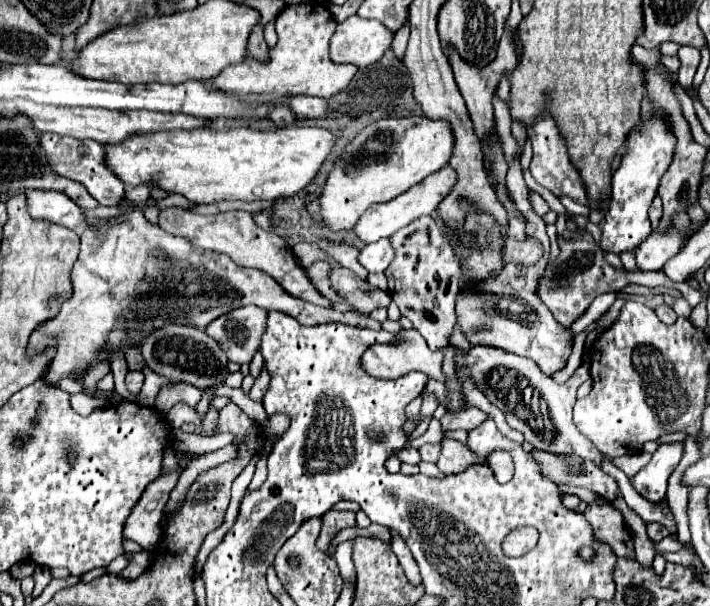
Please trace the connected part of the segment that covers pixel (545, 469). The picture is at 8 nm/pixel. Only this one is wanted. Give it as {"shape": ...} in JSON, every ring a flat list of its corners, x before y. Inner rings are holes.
{"shape":[[529,452,533,460,537,460,543,476,547,476,555,484,569,484,587,488,607,500,617,496,617,482,607,476,597,464,591,460,577,460,577,456,555,456,553,452]]}

